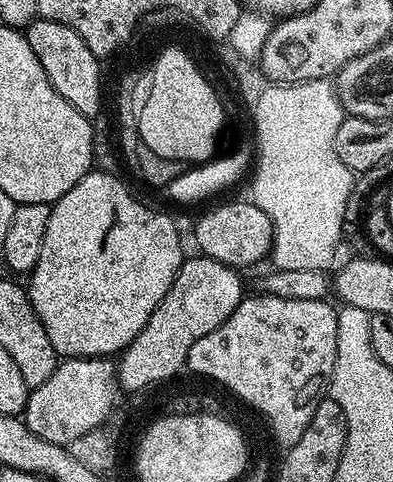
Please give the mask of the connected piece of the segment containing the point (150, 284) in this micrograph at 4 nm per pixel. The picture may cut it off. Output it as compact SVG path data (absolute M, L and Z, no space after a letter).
M102 169L91 170L90 174L85 175L72 189L68 189L68 193L64 193L64 197L57 199L50 208L48 229L44 229L44 245L40 245L40 261L36 261L34 270L28 275L28 294L32 309L36 309L36 317L40 317L44 333L48 333L48 341L52 341L52 349L59 357L96 359L114 357L125 351L128 344L144 329L144 325L148 325L148 317L152 317L152 313L168 293L182 264L184 252L177 225L164 212L145 207L120 180L118 175L106 175Z

